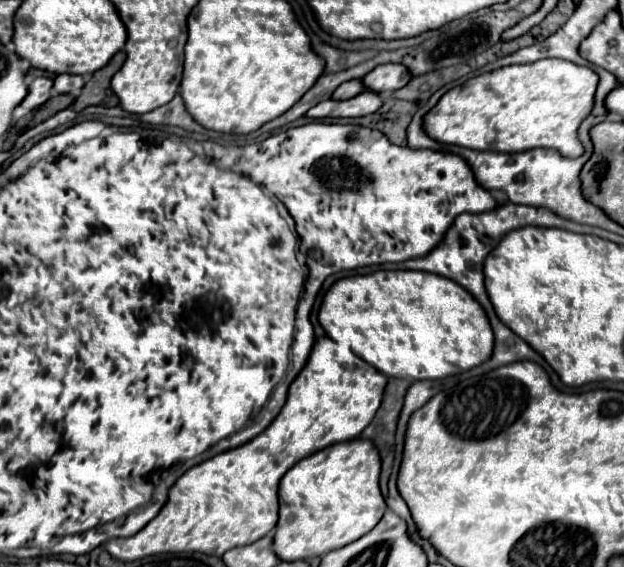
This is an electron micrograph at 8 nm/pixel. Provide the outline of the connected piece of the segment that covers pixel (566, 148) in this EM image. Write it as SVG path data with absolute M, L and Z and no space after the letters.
M540 59L530 65L510 65L474 77L466 85L444 93L436 107L426 115L424 131L436 141L478 151L528 151L536 147L552 147L558 149L564 157L580 157L584 153L584 147L578 139L578 127L592 111L596 85L598 75L594 69L562 59Z

